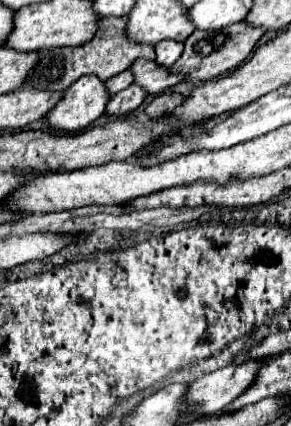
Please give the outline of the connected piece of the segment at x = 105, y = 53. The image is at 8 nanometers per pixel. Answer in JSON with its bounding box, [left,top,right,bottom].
[23,17,155,91]

